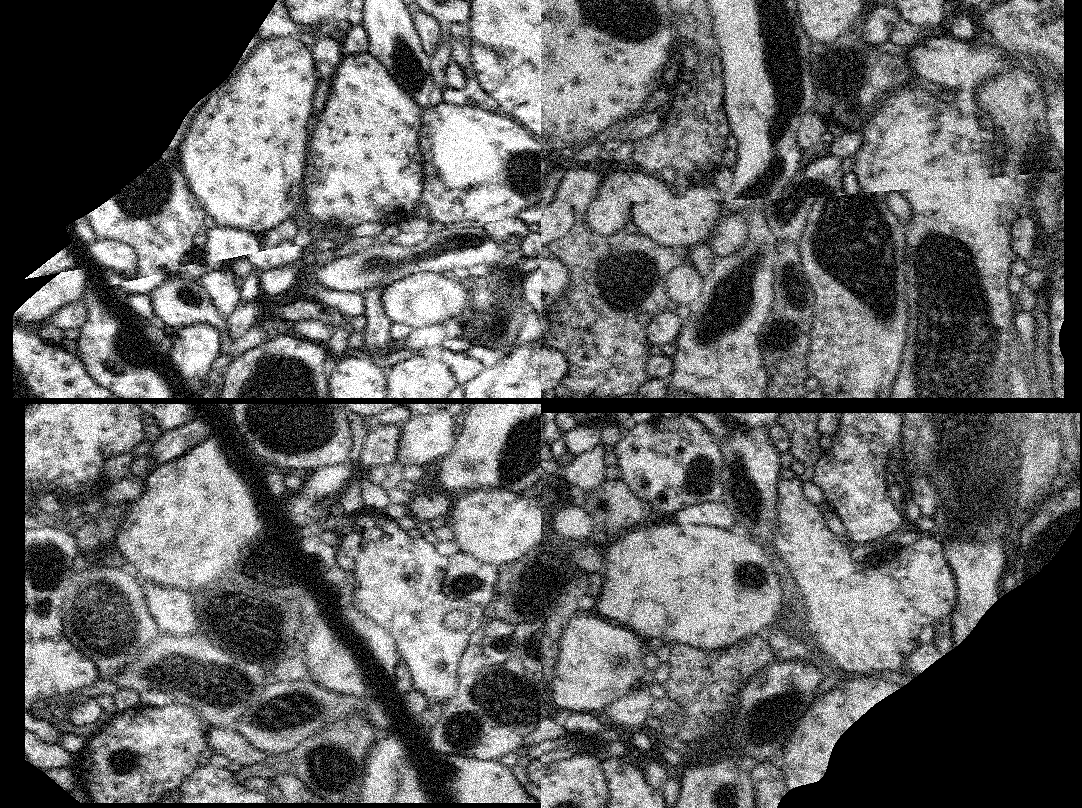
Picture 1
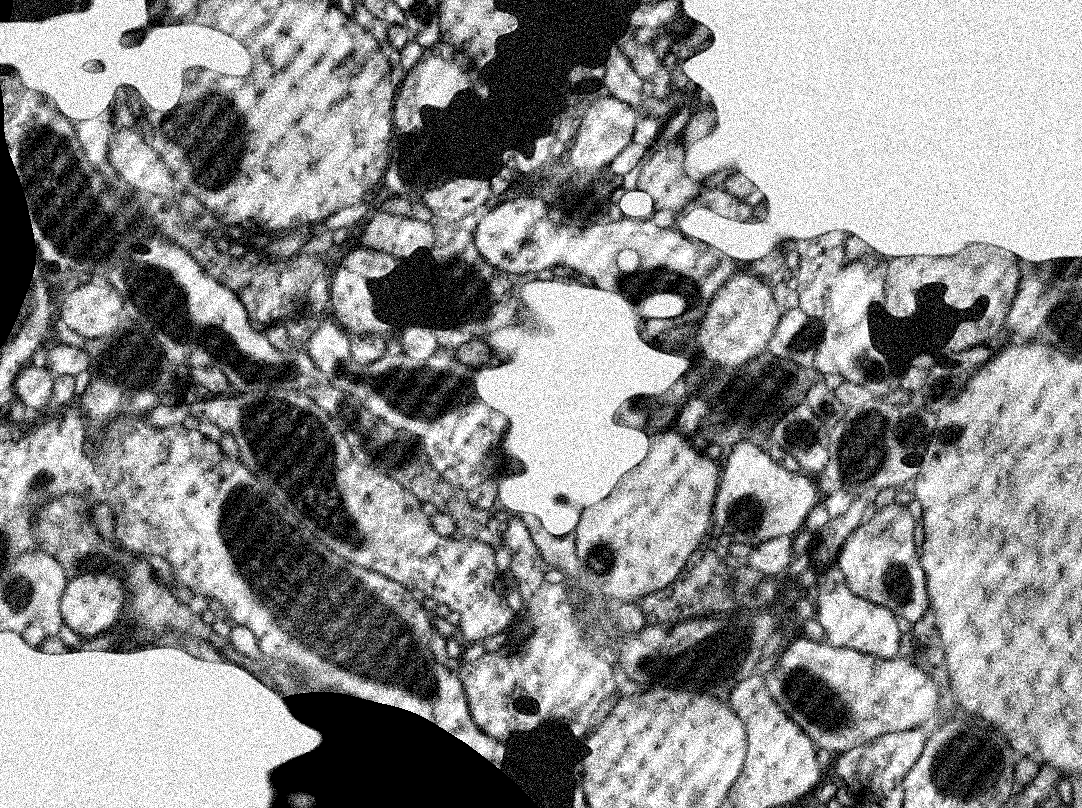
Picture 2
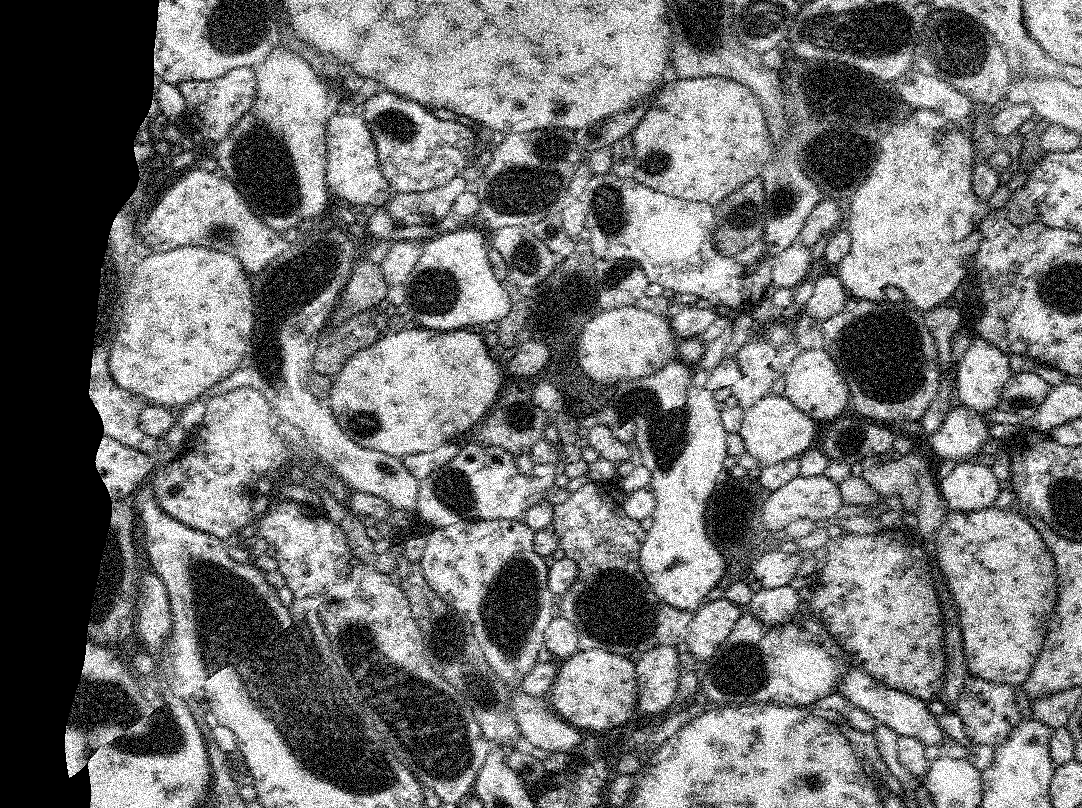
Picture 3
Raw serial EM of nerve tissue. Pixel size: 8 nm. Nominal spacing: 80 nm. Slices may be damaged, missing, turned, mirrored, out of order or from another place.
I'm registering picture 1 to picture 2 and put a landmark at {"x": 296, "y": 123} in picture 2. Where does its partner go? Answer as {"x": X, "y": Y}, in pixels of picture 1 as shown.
{"x": 554, "y": 50}

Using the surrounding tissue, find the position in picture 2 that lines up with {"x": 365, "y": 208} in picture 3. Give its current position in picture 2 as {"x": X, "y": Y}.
{"x": 814, "y": 600}

